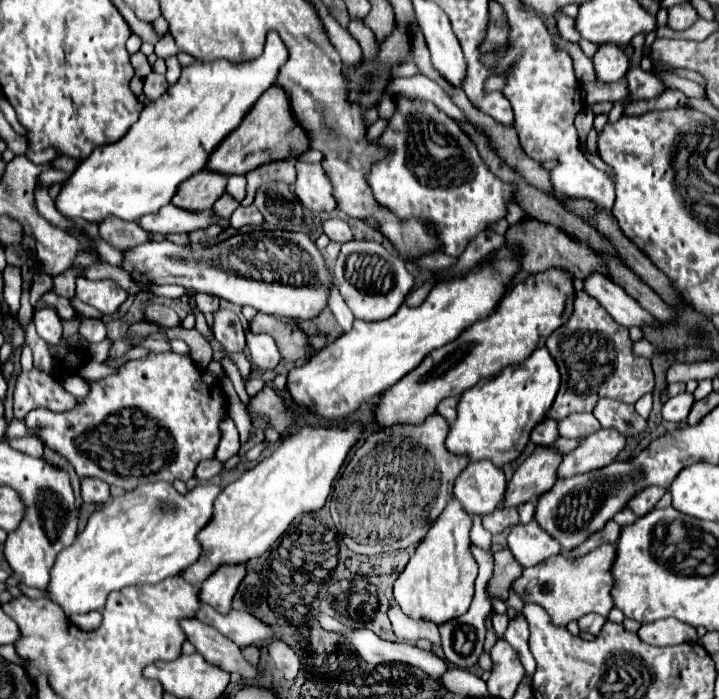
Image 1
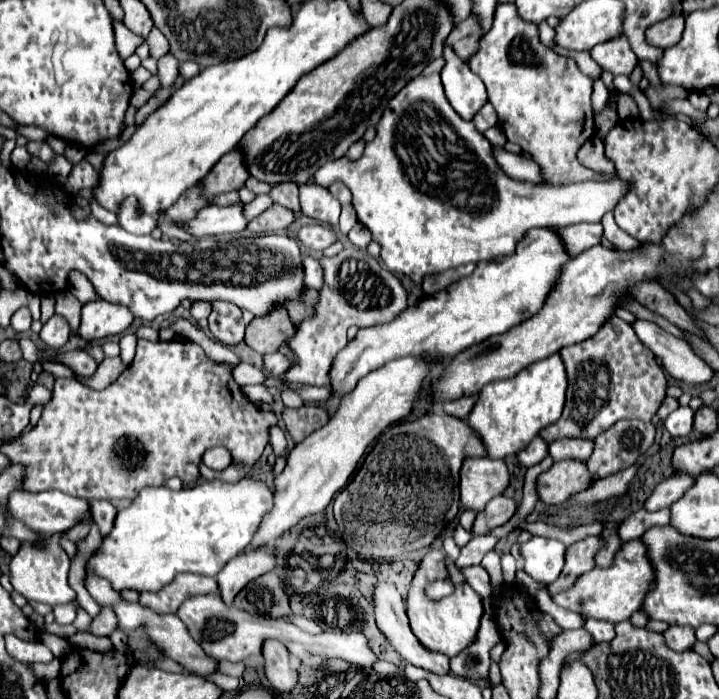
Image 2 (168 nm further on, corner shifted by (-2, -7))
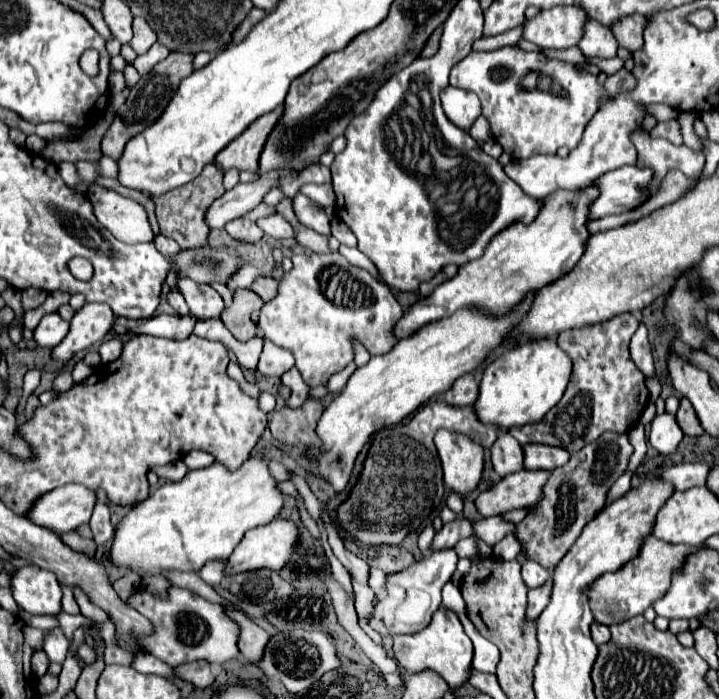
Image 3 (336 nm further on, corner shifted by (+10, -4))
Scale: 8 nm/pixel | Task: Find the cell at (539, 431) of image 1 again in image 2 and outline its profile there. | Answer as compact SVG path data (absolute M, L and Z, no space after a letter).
M534 437L522 451L516 453L518 463L520 463L522 467L526 467L526 469L538 465L546 455L548 455L548 445L546 445L540 437Z

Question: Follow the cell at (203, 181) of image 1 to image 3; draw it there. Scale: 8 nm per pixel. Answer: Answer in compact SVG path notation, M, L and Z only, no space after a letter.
M282 106L254 120L236 140L232 140L232 144L228 144L228 148L224 148L224 152L218 152L214 164L224 172L230 168L236 168L238 172L258 172L258 156L262 152L266 136L280 118L280 112Z

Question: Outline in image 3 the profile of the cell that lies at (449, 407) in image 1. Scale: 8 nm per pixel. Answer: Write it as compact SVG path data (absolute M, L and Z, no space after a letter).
M468 374L452 384L448 392L442 394L442 402L450 406L470 406L478 396L478 378Z

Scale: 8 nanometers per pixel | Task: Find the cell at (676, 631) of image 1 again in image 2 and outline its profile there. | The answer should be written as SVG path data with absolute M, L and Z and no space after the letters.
M670 627L668 631L664 631L664 637L666 637L666 643L668 647L674 647L674 651L686 651L686 649L692 649L692 645L696 643L696 635L694 635L694 629L692 627Z

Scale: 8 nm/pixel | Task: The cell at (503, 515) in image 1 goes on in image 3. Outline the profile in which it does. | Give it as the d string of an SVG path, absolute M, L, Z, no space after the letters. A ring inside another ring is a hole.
M452 548L426 554L420 562L414 562L410 568L388 576L388 594L386 598L376 606L374 616L370 620L370 626L384 634L414 634L426 628L432 620L432 614L440 606L440 590L450 580L450 576L456 570L458 556ZM380 620L382 624L376 624Z

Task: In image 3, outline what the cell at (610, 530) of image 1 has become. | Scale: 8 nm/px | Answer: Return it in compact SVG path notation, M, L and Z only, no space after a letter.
M552 568L548 570L550 572L550 580L548 584L544 584L544 588L534 588L528 592L528 618L538 618L540 612L548 606L548 596L552 592Z

